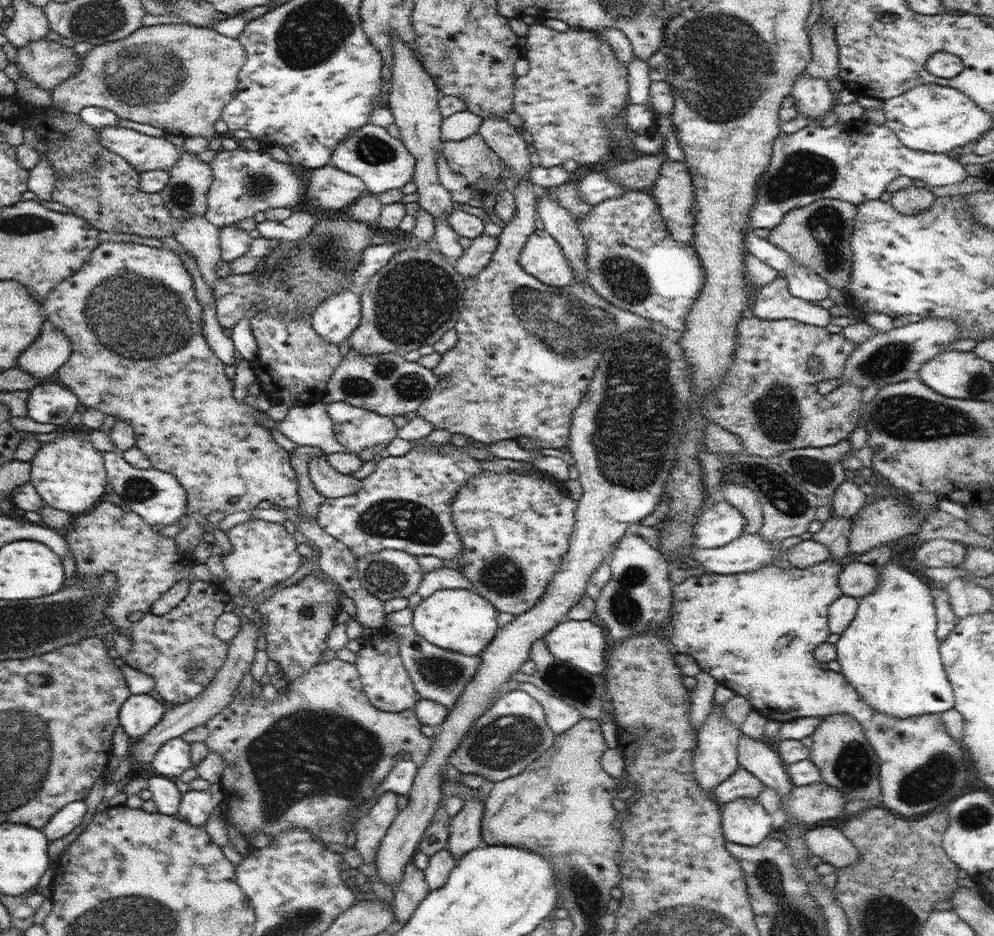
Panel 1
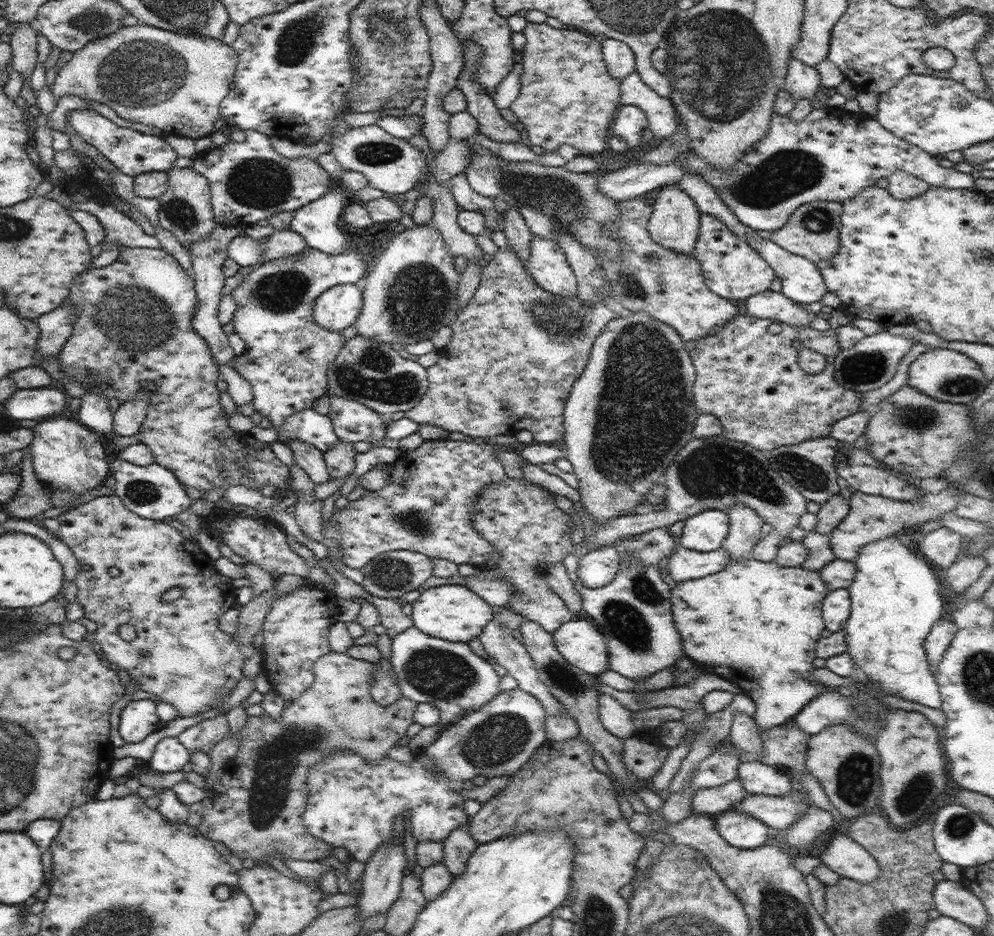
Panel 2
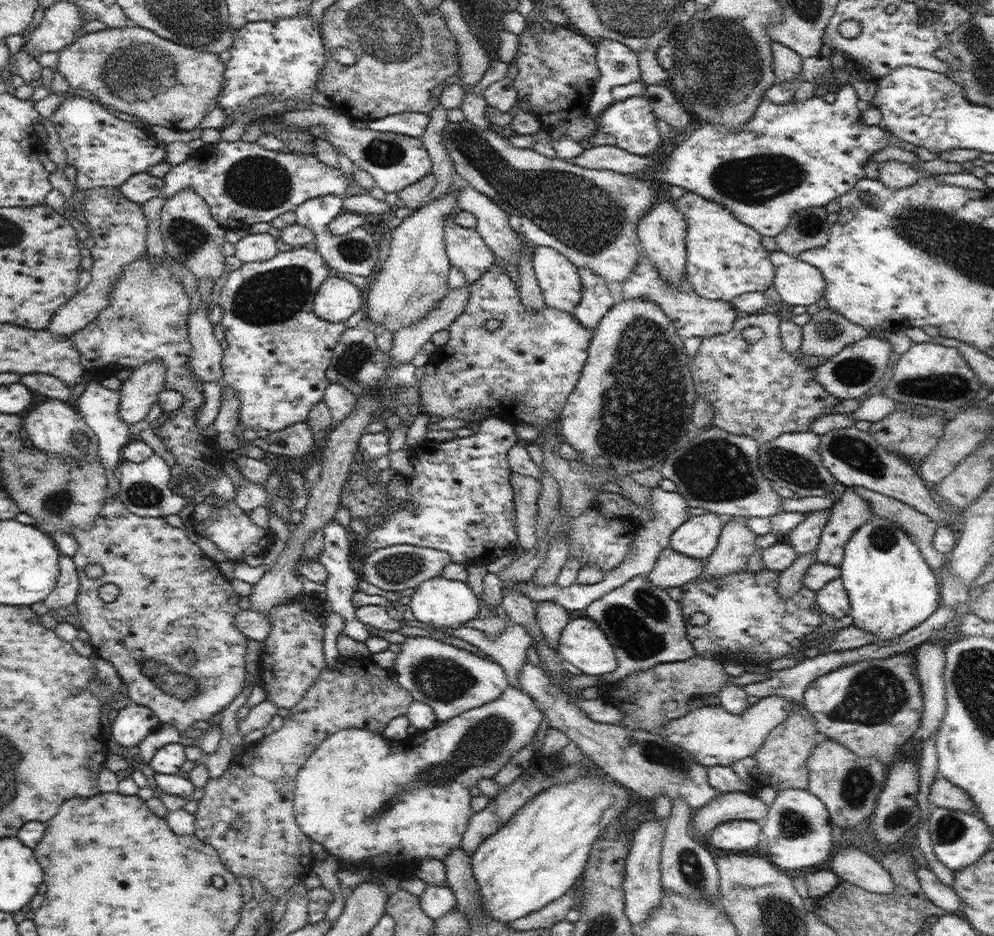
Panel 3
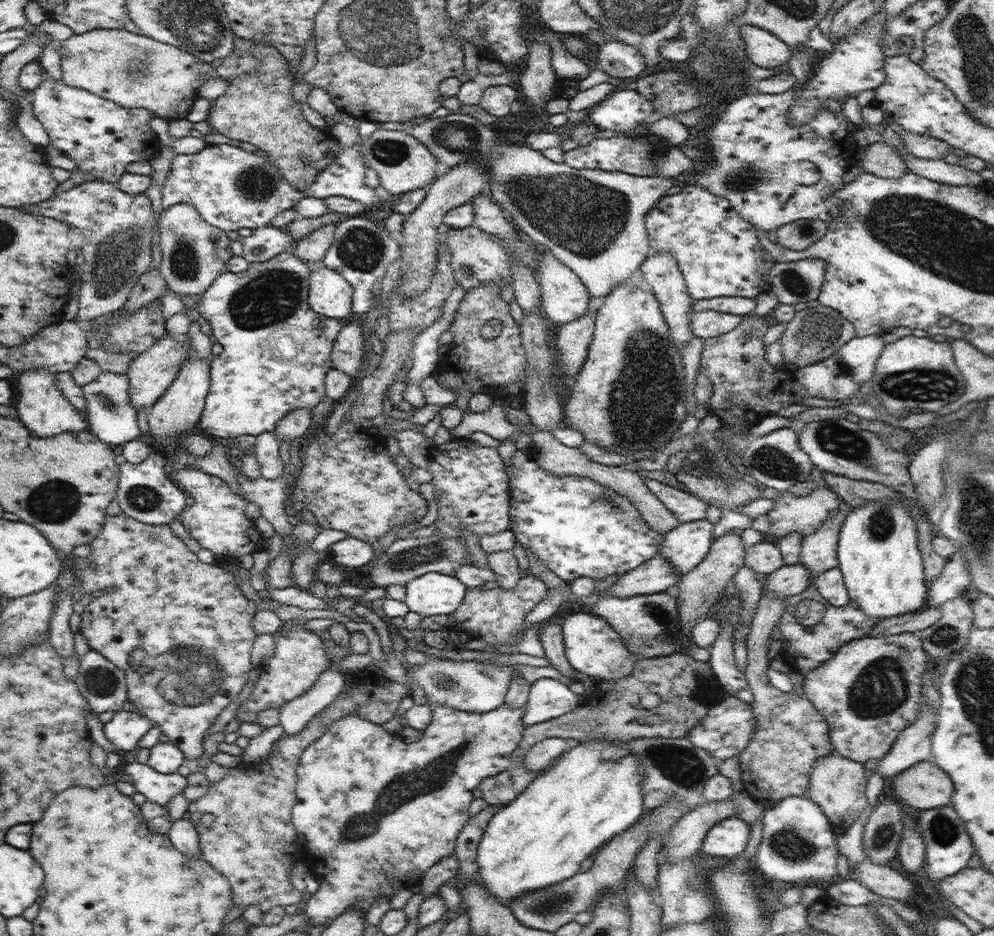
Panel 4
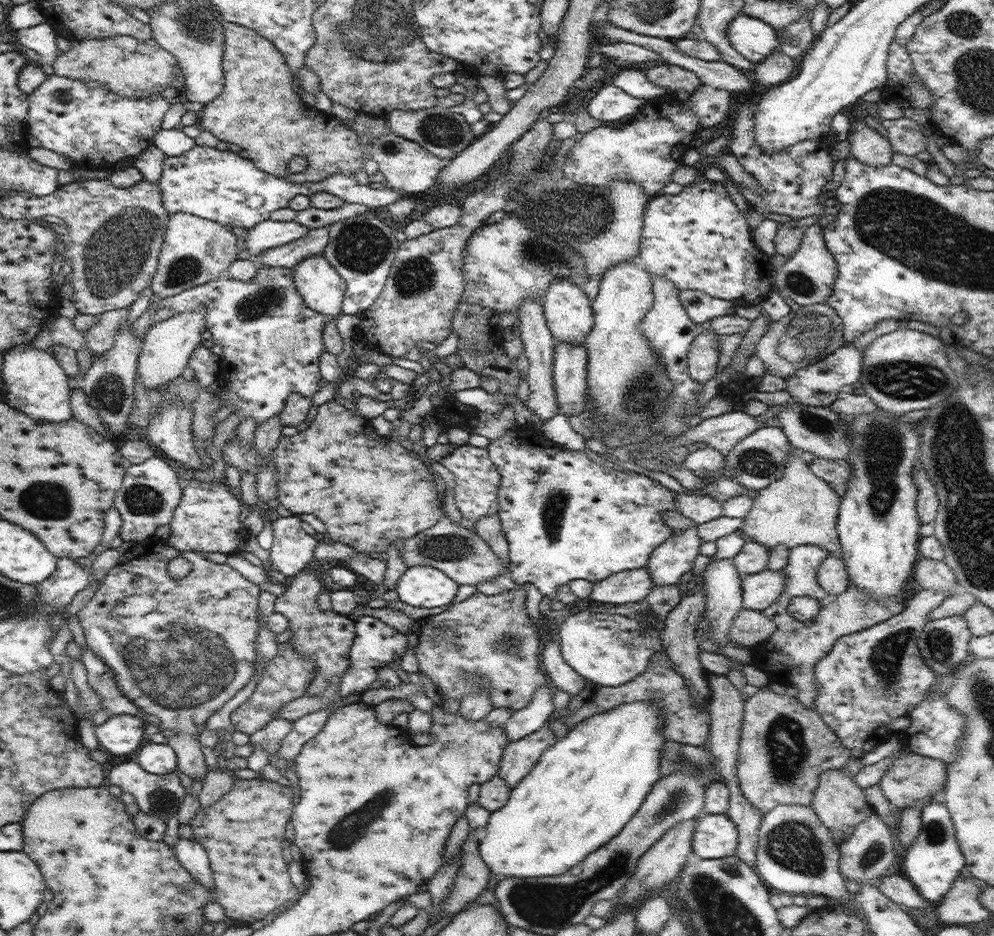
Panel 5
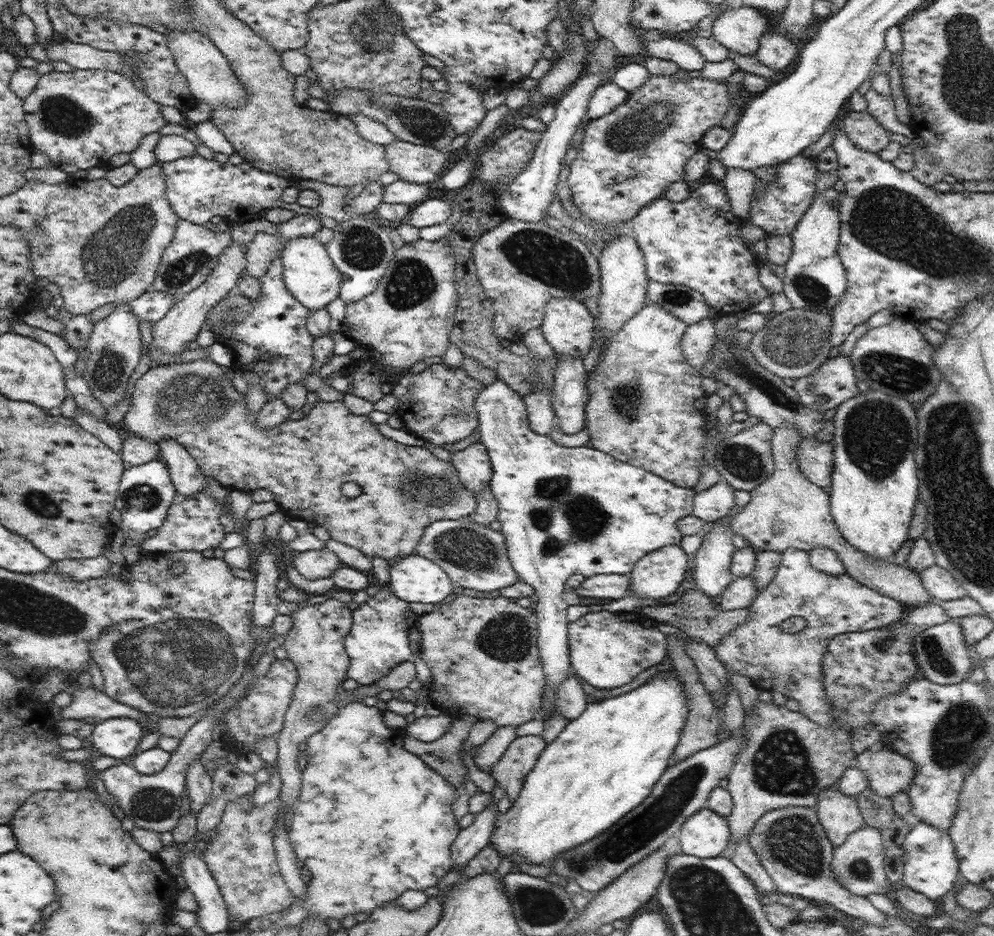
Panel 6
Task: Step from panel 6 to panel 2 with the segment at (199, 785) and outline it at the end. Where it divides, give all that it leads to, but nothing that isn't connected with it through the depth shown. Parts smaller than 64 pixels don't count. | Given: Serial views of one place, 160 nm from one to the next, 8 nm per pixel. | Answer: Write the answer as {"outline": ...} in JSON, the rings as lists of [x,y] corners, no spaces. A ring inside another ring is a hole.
{"outline":[[[93,494],[86,503],[61,513],[56,518],[60,523],[59,537],[70,547],[80,566],[80,572],[78,572],[75,580],[76,586],[78,586],[76,602],[84,609],[84,617],[96,623],[94,638],[96,642],[100,643],[100,652],[106,655],[107,663],[116,669],[122,668],[127,670],[129,676],[137,682],[136,690],[154,694],[158,697],[158,700],[175,706],[180,717],[195,716],[211,708],[216,708],[218,702],[224,703],[237,687],[238,682],[243,678],[243,666],[248,654],[242,646],[239,646],[239,642],[235,639],[236,637],[224,633],[224,631],[220,629],[220,618],[228,612],[227,610],[234,608],[234,606],[238,604],[237,594],[234,592],[232,584],[224,584],[224,582],[218,578],[219,574],[218,571],[216,571],[214,562],[206,555],[206,552],[202,551],[200,545],[198,545],[196,541],[192,541],[190,537],[184,537],[180,531],[169,525],[169,520],[152,520],[151,518],[146,518],[132,512],[124,506],[124,503],[118,495],[106,496]],[[111,567],[118,568],[120,576],[110,576],[109,569]],[[173,587],[183,589],[184,593],[182,597],[174,602],[162,602],[162,596]],[[124,624],[130,624],[135,628],[136,638],[133,641],[128,642],[120,638],[119,628]]]}

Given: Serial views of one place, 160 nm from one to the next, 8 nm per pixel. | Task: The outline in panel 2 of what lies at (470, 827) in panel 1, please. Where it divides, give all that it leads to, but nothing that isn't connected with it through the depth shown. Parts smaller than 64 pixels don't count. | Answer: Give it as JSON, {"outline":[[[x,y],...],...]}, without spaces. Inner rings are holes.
{"outline":[[[469,822],[459,827],[452,830],[443,842],[443,863],[454,877],[467,870],[468,859],[479,845],[479,842],[470,836]]]}

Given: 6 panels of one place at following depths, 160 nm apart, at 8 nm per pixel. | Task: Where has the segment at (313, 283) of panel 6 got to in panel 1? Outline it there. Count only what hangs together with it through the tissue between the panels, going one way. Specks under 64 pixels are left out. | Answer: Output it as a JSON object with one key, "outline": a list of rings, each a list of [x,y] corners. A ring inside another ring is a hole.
{"outline":[[[344,288],[331,294],[311,314],[312,328],[332,344],[342,344],[361,321],[361,293]]]}

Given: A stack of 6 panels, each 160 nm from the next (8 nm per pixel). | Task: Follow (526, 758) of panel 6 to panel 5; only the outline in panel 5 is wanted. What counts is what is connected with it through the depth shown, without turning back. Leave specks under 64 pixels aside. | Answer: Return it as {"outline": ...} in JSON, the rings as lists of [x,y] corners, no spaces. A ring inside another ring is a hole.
{"outline":[[[546,724],[524,738],[510,741],[504,749],[496,775],[500,775],[512,790],[536,766],[542,753],[557,739],[549,724]]]}

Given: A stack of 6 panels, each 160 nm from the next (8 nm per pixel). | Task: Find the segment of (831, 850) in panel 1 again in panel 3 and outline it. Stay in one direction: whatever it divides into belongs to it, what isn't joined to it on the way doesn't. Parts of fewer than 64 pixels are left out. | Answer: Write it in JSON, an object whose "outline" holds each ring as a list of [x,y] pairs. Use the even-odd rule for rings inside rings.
{"outline":[[[844,843],[842,848],[834,853],[831,870],[840,880],[851,882],[871,893],[891,893],[895,884],[891,874],[878,859],[863,852],[854,845]]]}

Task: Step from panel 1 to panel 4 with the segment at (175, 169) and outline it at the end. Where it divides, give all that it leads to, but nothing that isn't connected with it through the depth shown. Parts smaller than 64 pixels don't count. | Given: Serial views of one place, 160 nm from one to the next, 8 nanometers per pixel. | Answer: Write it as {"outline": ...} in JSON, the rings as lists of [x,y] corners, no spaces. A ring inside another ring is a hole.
{"outline":[[[174,204],[163,210],[158,226],[163,252],[159,269],[167,282],[168,294],[202,295],[218,276],[229,270],[229,260],[233,255],[232,234],[206,222],[192,204]]]}

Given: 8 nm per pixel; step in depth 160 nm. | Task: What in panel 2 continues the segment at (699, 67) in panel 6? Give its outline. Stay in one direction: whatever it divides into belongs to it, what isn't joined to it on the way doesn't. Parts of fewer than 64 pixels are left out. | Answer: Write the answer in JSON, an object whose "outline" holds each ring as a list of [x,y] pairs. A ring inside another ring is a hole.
{"outline":[[[607,38],[601,45],[604,60],[612,78],[624,80],[636,71],[635,54],[626,42]]]}

